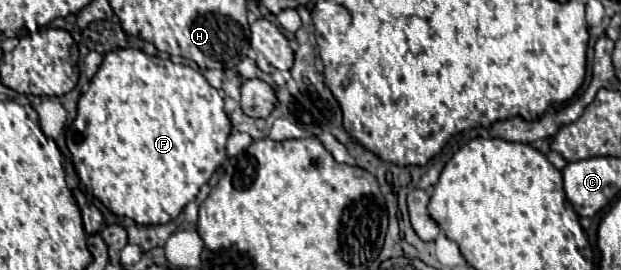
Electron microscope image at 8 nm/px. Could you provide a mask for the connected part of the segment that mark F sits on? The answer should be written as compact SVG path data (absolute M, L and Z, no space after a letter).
M120 48L120 50L112 50L104 56L98 72L90 80L88 90L80 94L78 114L66 130L66 146L72 154L72 162L74 162L74 168L76 168L76 174L80 178L80 182L110 212L114 212L116 216L128 216L138 224L166 224L166 222L174 220L182 212L182 208L198 196L200 188L212 178L212 174L224 162L224 158L226 158L226 138L228 138L230 130L232 130L232 124L230 124L230 120L224 112L224 100L222 100L220 92L216 88L212 88L208 84L208 80L198 70L194 70L192 66L186 66L186 64L174 64L172 60L160 60L158 56L148 56L142 50Z

